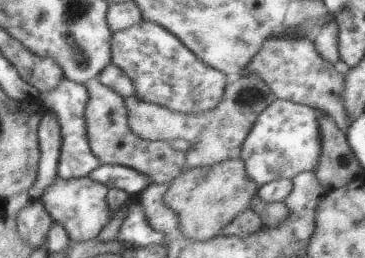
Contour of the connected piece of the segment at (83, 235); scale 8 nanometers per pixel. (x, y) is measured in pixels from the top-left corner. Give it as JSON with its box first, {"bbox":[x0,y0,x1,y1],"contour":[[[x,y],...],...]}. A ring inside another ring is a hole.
{"bbox":[41,175,115,242],"contour":[[[59,175],[43,193],[41,200],[51,212],[53,221],[61,223],[67,229],[73,242],[85,242],[98,238],[107,227],[107,223],[115,217],[107,201],[109,193],[111,188],[108,185],[95,181],[91,176],[65,179]]]}

